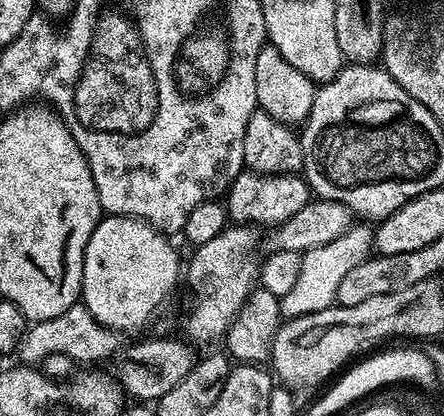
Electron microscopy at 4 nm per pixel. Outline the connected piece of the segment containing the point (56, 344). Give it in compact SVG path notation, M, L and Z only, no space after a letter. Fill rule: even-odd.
M79 301L72 305L72 309L64 309L60 317L52 317L48 321L27 326L26 336L22 339L16 352L17 358L26 365L41 365L52 353L64 353L72 357L78 365L98 365L101 359L109 360L119 350L119 332L111 327L100 325L96 317L87 309L86 304Z

